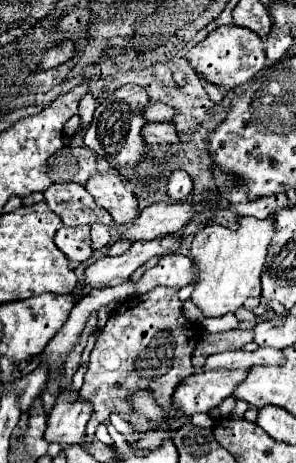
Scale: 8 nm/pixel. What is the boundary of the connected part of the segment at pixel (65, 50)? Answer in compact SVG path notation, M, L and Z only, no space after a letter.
M67 40L65 44L59 44L59 46L45 48L45 52L43 52L43 56L41 56L41 62L37 64L37 70L49 70L49 68L55 68L55 66L67 62L69 58L73 58L75 54L77 54L77 50L75 50L73 40Z

